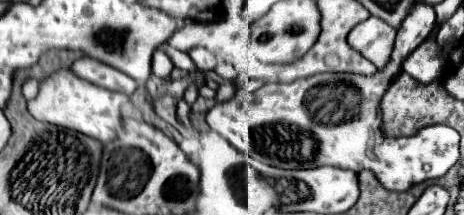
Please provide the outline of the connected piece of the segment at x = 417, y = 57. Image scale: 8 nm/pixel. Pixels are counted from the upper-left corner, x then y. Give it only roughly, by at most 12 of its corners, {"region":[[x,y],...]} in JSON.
{"region":[[432,33],[402,63],[416,83],[440,79],[446,61]]}

